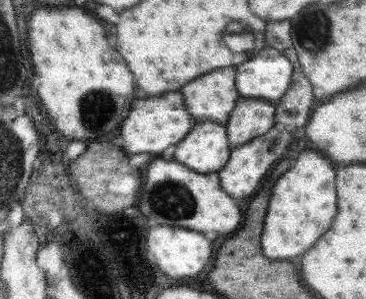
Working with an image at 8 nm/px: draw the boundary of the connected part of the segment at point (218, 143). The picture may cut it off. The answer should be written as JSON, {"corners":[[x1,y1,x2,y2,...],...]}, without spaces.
{"corners":[[203,121,176,144,173,158,198,173,218,172,229,162,232,150,226,125]]}

